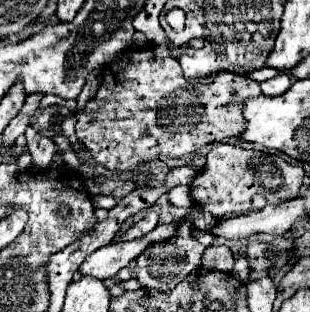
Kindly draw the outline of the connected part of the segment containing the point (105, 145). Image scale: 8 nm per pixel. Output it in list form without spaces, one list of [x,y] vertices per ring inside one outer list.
[[[148,41],[142,47],[130,45],[104,69],[108,71],[104,71],[102,75],[102,85],[98,93],[84,105],[84,109],[70,111],[68,107],[44,107],[30,117],[28,125],[34,127],[36,131],[46,131],[54,127],[56,117],[76,115],[77,130],[83,133],[77,134],[77,138],[88,149],[92,159],[110,171],[134,171],[140,163],[150,163],[158,157],[168,159],[192,157],[208,143],[222,141],[226,137],[236,137],[244,127],[242,117],[244,99],[260,95],[260,85],[238,73],[218,71],[200,81],[186,81],[178,59],[170,55],[168,43],[156,45]]]

